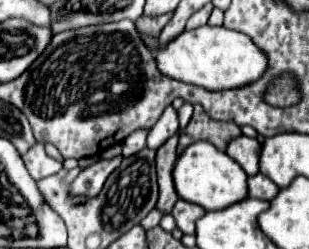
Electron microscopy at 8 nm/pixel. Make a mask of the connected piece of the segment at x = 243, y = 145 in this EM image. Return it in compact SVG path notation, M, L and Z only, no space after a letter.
M240 135L230 141L226 147L226 153L248 173L256 175L258 173L258 153L260 153L260 143L256 139L250 139L246 135Z

